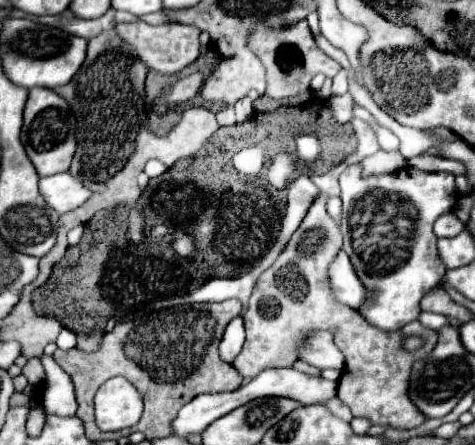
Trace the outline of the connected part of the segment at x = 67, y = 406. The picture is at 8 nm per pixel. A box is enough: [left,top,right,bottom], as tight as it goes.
[42,355,78,415]

